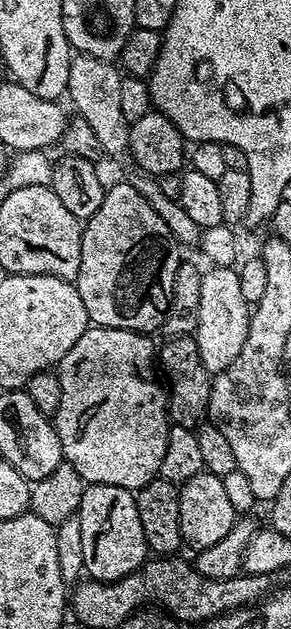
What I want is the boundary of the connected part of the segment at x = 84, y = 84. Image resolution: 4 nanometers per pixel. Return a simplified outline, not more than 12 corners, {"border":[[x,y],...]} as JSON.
{"border":[[76,53],[67,100],[101,150],[128,153],[122,73]]}

